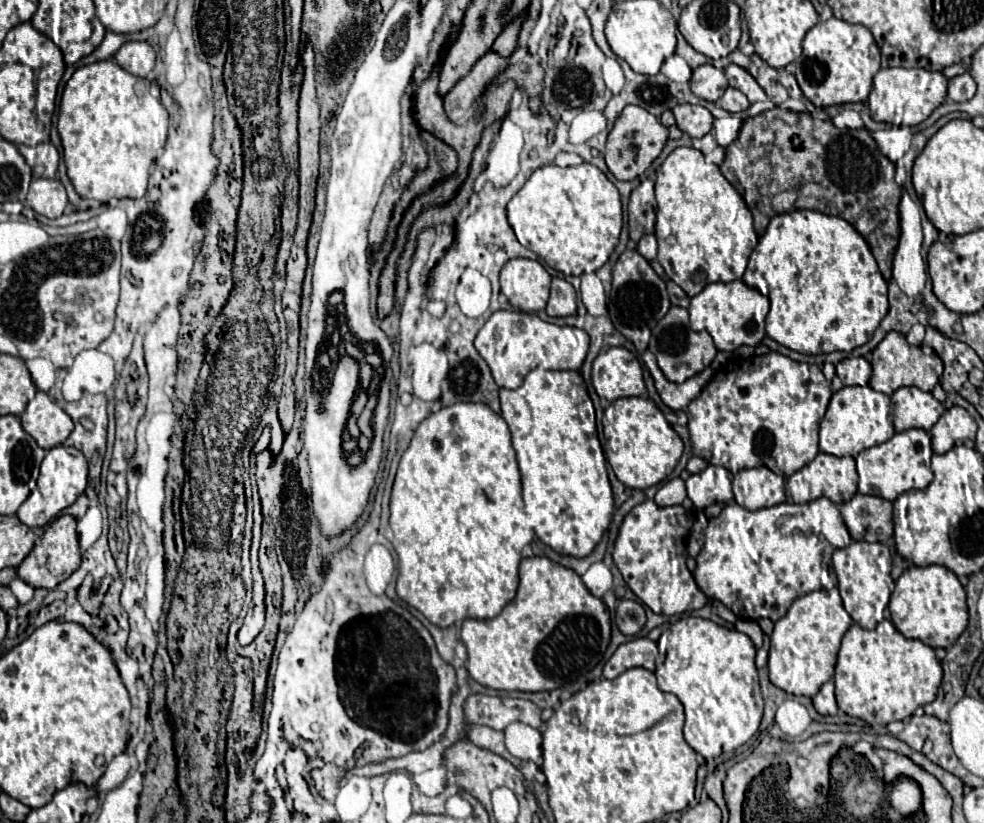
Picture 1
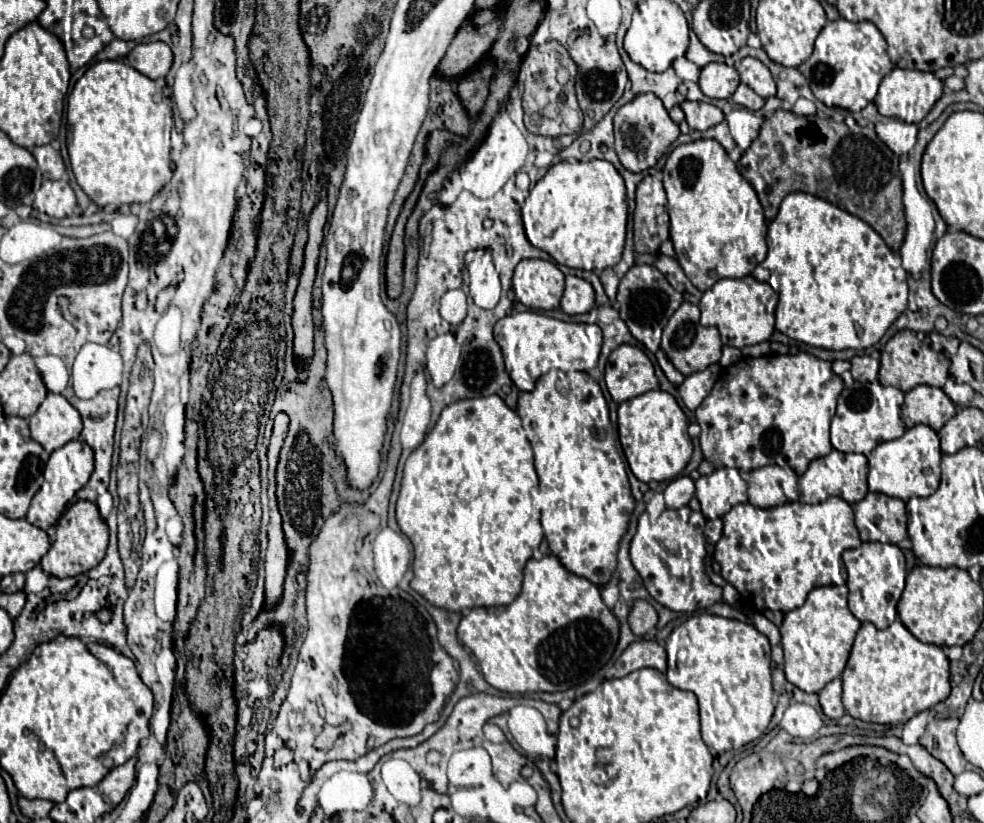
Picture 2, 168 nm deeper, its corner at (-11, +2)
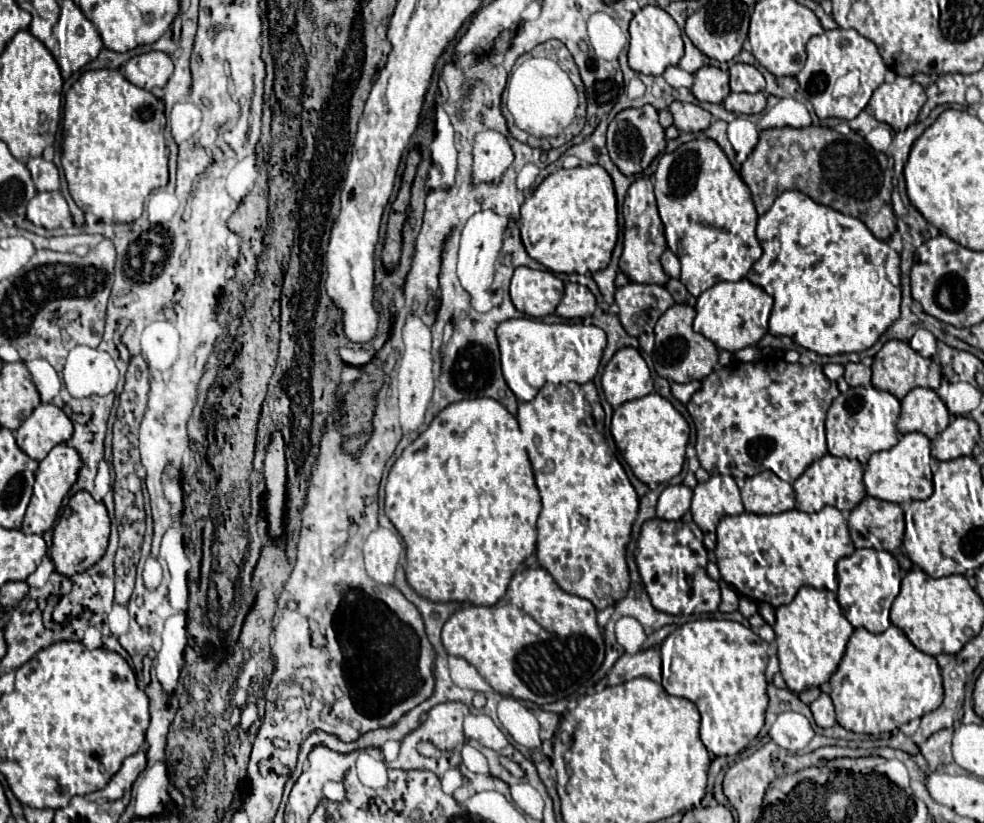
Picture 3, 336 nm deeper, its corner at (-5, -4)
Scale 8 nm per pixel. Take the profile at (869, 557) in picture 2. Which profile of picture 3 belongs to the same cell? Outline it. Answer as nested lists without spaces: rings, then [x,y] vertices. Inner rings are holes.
[[[856,550],[852,556],[838,560],[838,604],[854,628],[866,628],[872,634],[884,632],[890,625],[890,609],[900,592],[900,566],[886,550]]]

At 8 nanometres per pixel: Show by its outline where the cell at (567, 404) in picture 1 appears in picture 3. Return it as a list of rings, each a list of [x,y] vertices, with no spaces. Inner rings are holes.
[[[593,381],[592,394],[589,387],[584,386],[586,389],[582,392],[582,386],[574,382],[568,386],[544,384],[534,400],[518,404],[516,418],[526,438],[526,452],[530,456],[536,484],[542,496],[536,558],[564,592],[586,598],[594,604],[596,610],[604,610],[606,606],[614,606],[618,600],[622,600],[630,588],[626,546],[630,542],[632,524],[638,516],[638,494],[630,484],[622,464],[618,462],[616,452],[604,438],[605,412]]]

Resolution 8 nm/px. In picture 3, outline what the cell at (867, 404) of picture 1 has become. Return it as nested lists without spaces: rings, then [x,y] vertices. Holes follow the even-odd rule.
[[[858,386],[850,392],[840,394],[826,418],[826,438],[828,438],[828,452],[832,456],[844,456],[854,458],[866,466],[868,458],[874,452],[890,450],[898,442],[898,414],[900,414],[900,402],[886,390],[878,390],[874,386]]]

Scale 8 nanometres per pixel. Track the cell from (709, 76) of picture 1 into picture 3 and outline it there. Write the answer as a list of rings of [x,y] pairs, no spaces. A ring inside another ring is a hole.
[[[702,66],[698,72],[694,72],[692,94],[700,102],[724,102],[724,98],[730,94],[728,72],[716,66]]]

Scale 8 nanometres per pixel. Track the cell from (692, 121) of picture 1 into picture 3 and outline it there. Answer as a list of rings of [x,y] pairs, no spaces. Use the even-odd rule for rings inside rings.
[[[672,102],[670,112],[674,116],[674,126],[680,132],[704,132],[712,122],[710,112],[688,102]]]

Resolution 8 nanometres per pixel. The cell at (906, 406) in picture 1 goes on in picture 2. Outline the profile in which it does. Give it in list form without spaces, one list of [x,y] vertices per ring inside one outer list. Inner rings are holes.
[[[916,386],[906,394],[902,420],[908,424],[926,424],[936,432],[956,414],[956,404],[934,386]]]

